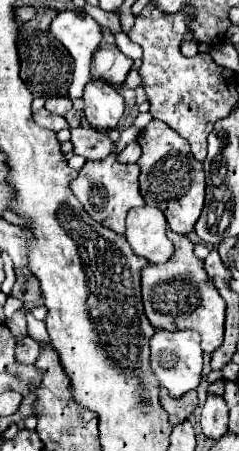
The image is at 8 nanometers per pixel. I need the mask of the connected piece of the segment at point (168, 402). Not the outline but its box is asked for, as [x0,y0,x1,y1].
[161,389,199,425]

